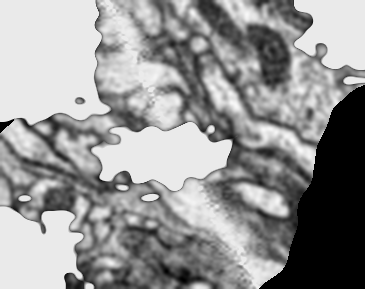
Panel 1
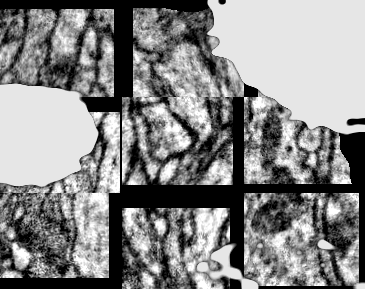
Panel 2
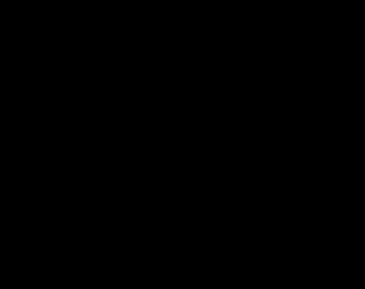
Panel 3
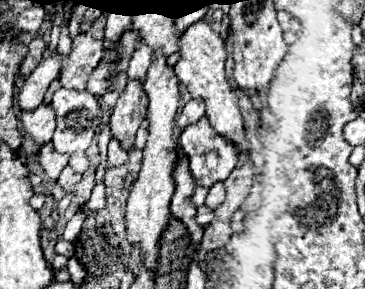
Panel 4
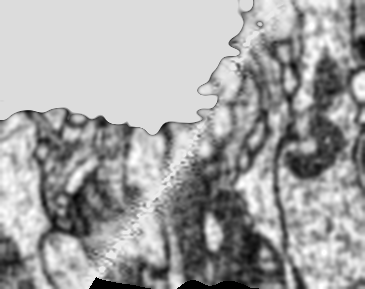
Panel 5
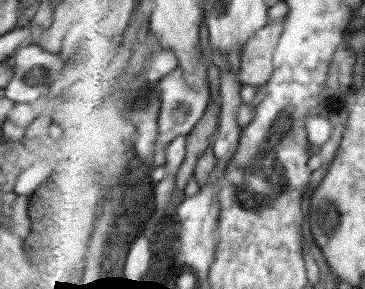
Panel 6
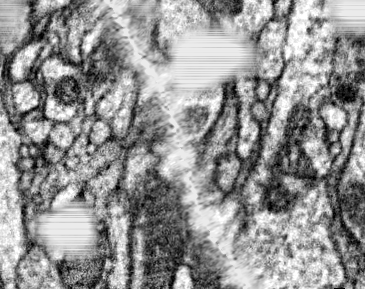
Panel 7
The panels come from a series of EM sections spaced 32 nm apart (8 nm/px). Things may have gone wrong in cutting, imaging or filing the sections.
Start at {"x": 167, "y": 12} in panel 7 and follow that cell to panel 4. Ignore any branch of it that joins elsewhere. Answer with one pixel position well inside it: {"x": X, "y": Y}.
{"x": 202, "y": 66}

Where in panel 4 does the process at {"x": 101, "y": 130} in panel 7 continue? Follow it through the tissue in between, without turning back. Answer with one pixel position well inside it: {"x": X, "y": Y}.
{"x": 116, "y": 157}

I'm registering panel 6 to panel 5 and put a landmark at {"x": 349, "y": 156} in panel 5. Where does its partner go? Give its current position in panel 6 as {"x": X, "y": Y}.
{"x": 297, "y": 203}

